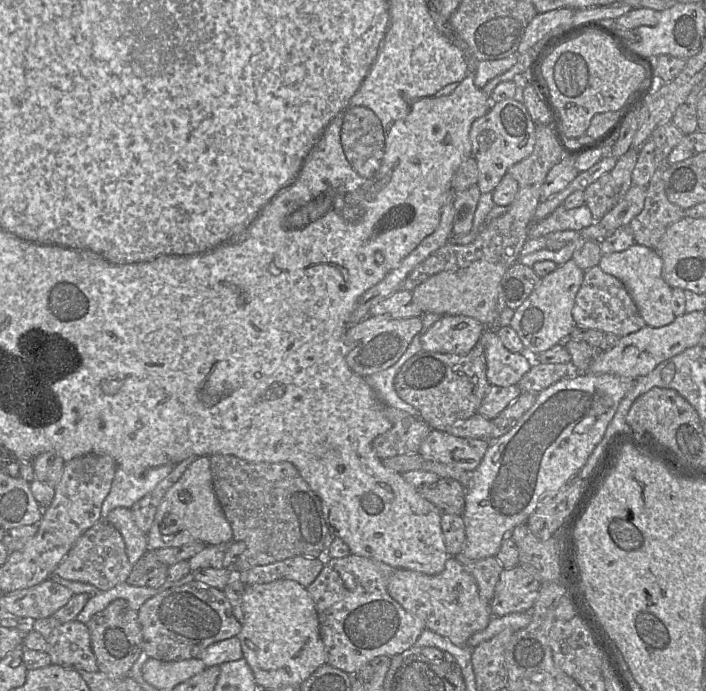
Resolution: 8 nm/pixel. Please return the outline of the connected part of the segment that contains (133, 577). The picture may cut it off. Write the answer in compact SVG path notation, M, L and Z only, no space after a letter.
M146 553L134 565L126 583L137 587L158 588L167 581L168 565Z

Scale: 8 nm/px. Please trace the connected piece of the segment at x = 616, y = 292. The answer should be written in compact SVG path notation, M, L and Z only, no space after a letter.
M599 266L584 271L583 282L575 297L572 317L576 326L610 332L618 337L646 326L623 283L614 276L604 273Z

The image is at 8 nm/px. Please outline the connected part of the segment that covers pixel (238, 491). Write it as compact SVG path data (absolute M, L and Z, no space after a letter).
M233 455L209 457L215 495L233 531L232 541L242 541L246 549L239 555L233 576L254 566L266 565L294 556L323 559L324 539L328 533L321 500L291 462L252 463Z

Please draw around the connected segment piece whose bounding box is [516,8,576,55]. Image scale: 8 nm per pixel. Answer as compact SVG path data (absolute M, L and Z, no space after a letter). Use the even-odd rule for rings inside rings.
M559 8L537 13L528 24L516 54L522 55L538 41L551 35L554 29L568 25L575 12L576 10L572 8Z

